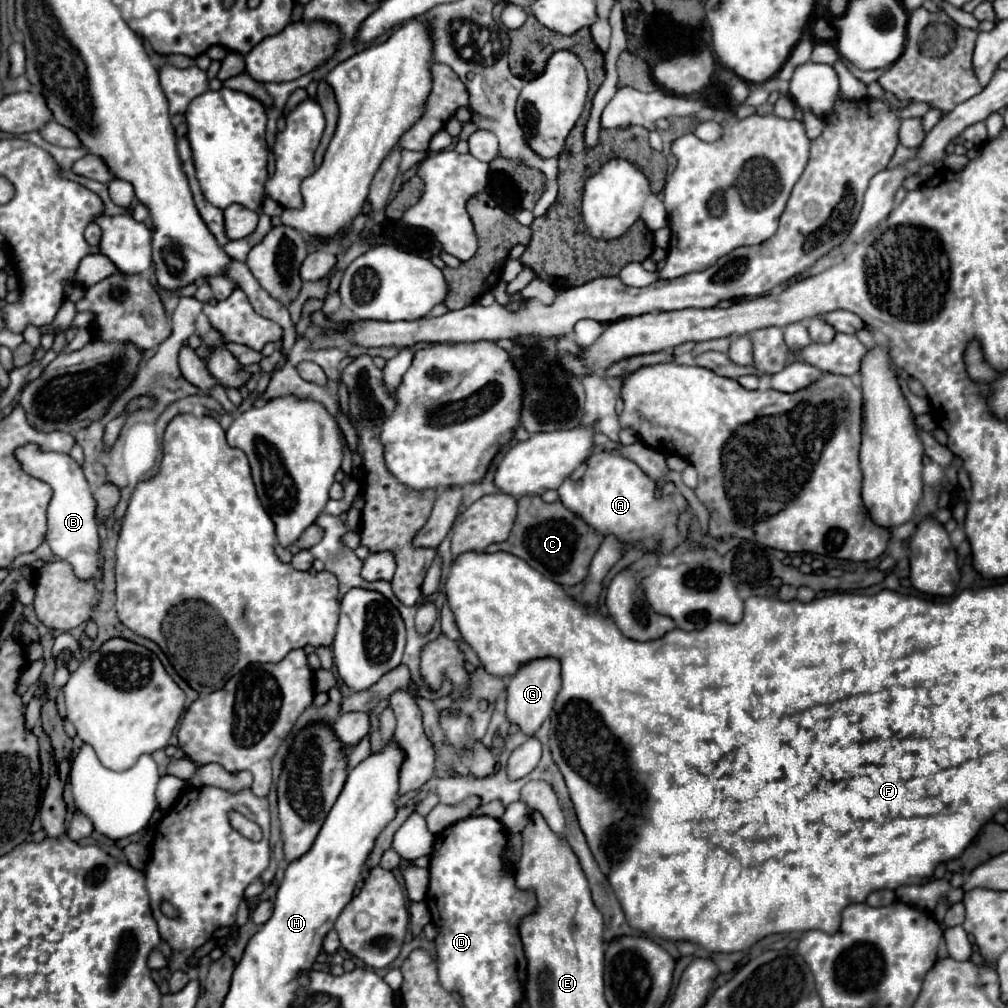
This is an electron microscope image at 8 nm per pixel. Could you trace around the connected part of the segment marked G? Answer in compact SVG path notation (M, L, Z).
M540 658L524 664L508 682L508 706L506 706L506 716L510 724L516 724L522 734L534 736L542 722L550 716L554 698L560 690L560 662L554 658Z

